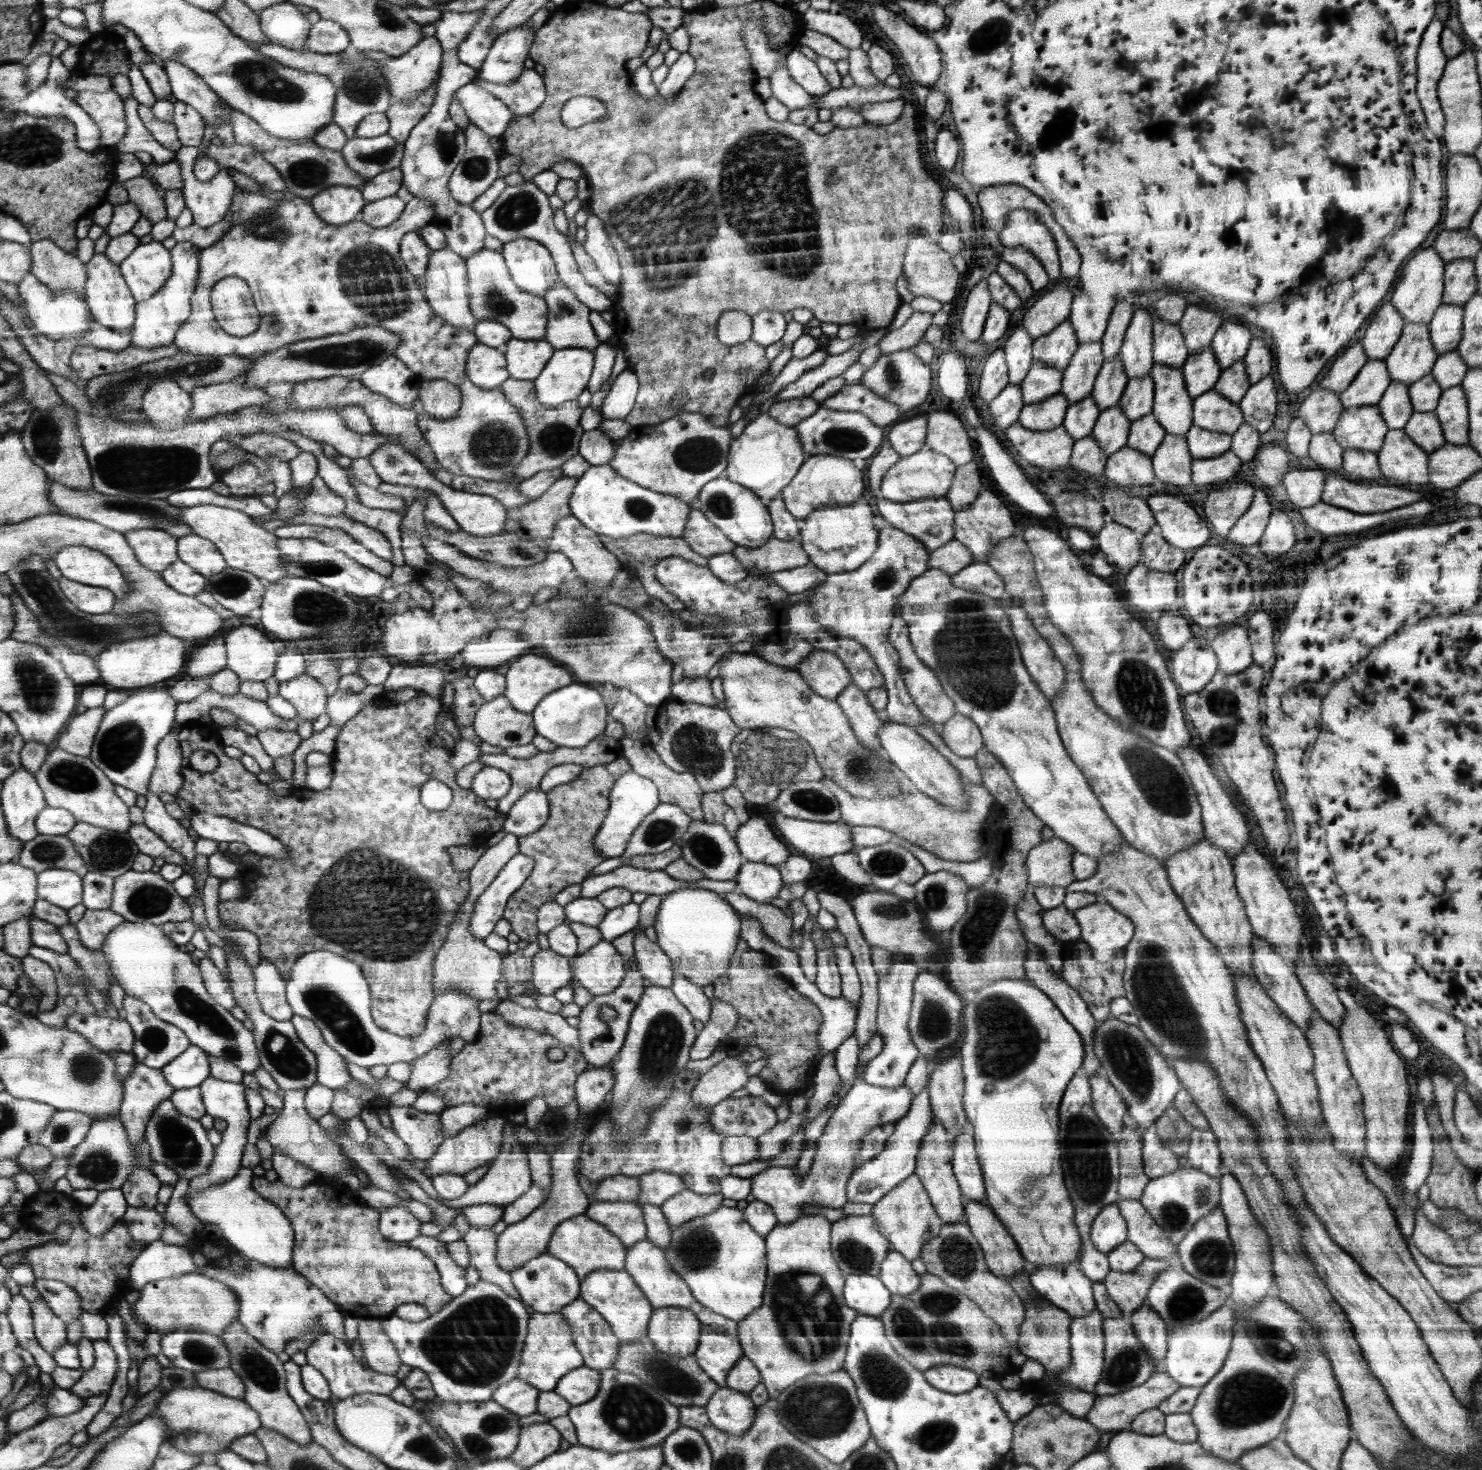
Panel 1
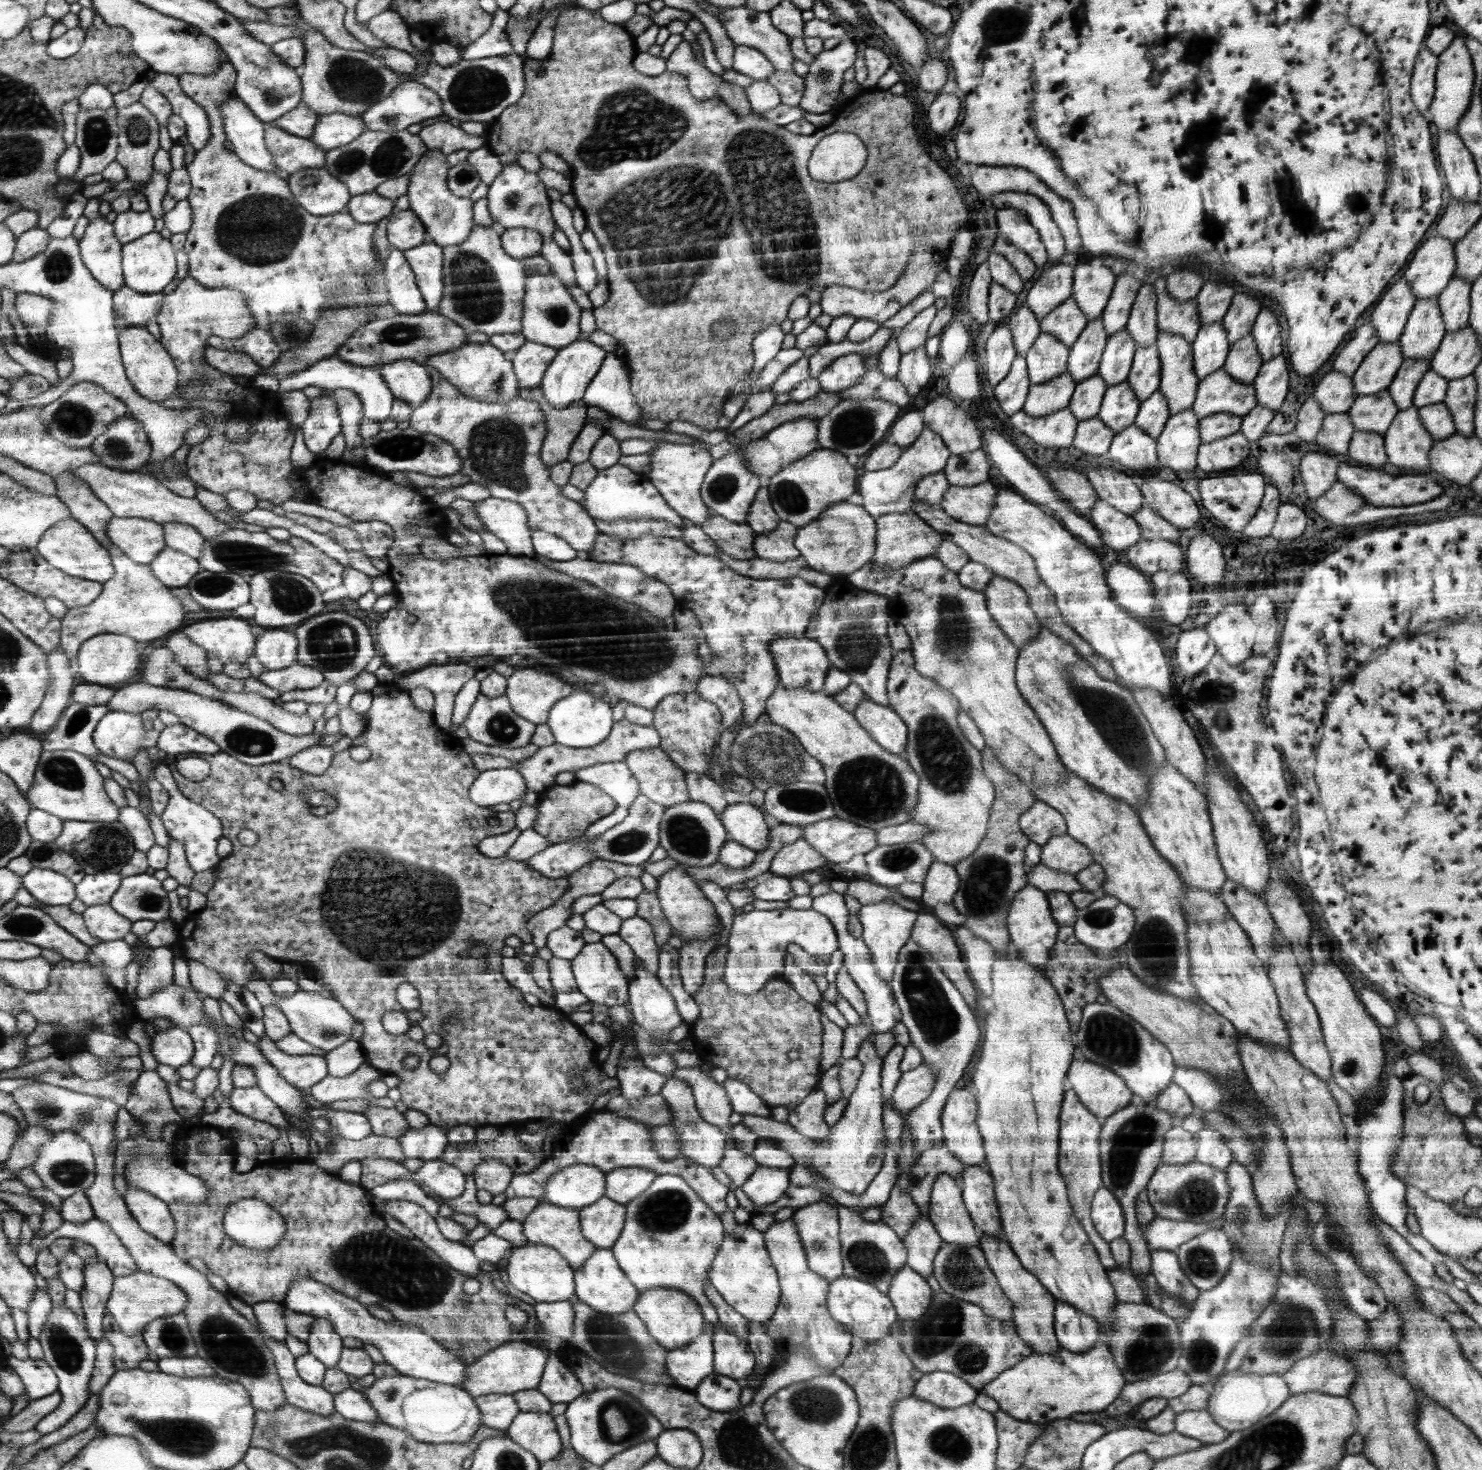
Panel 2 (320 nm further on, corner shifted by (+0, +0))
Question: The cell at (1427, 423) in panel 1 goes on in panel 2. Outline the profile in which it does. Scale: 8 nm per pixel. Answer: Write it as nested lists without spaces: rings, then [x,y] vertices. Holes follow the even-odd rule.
[[[1442,403],[1429,404],[1418,409],[1421,423],[1431,434],[1434,442],[1447,439],[1456,433],[1455,424],[1448,407]]]

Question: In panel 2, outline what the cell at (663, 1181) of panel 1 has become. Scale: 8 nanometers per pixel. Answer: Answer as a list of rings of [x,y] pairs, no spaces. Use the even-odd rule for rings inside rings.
[[[640,1167],[619,1168],[606,1175],[605,1196],[625,1206],[648,1190],[659,1176],[652,1169]]]

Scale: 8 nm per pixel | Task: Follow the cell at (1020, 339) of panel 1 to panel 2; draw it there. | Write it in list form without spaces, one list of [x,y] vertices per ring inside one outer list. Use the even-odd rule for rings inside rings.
[[[1025,305],[1011,315],[1006,324],[1010,327],[1016,354],[1026,356],[1028,350],[1041,333],[1039,320],[1030,308]]]

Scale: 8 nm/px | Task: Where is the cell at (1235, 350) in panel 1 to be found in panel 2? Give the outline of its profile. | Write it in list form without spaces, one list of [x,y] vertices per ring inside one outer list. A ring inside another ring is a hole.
[[[1235,293],[1226,314],[1220,320],[1230,344],[1251,332],[1261,309],[1262,303],[1257,297],[1249,293]]]

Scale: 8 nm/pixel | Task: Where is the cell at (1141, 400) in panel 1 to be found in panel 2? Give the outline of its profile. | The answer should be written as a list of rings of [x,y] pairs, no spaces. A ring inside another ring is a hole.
[[[1156,342],[1136,348],[1130,375],[1127,379],[1140,402],[1148,400],[1160,385],[1160,360]]]

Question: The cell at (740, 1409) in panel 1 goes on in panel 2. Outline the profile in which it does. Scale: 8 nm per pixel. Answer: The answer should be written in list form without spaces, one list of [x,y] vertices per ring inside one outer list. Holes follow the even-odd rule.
[[[716,1372],[712,1373],[693,1391],[698,1400],[717,1411],[731,1411],[738,1407],[743,1392],[741,1382]]]

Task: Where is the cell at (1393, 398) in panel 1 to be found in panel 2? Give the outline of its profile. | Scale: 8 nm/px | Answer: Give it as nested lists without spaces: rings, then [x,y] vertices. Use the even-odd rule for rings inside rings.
[[[1403,360],[1394,381],[1387,389],[1400,411],[1413,405],[1414,391],[1422,376],[1431,369],[1429,360]]]

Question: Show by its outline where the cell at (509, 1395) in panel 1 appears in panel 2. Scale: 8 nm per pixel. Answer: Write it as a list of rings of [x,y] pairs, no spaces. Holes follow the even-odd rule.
[[[488,1394],[475,1398],[482,1411],[483,1426],[505,1430],[511,1426],[521,1409],[512,1395]]]

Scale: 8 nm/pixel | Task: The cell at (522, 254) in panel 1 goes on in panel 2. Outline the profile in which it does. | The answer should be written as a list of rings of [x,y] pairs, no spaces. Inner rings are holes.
[[[509,228],[500,235],[502,248],[520,262],[523,258],[538,255],[543,245],[542,235],[534,229]]]

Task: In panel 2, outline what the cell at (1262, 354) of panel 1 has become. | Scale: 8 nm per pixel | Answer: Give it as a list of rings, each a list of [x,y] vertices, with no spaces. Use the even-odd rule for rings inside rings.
[[[1262,308],[1252,325],[1250,334],[1254,337],[1258,354],[1263,362],[1282,354],[1284,345],[1280,332],[1282,327],[1278,323],[1278,317],[1271,310]]]

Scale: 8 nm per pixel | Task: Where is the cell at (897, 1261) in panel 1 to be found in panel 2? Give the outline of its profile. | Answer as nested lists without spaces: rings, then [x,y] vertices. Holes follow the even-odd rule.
[[[904,1266],[892,1279],[887,1296],[898,1319],[919,1320],[926,1315],[928,1307],[931,1306],[932,1291],[924,1276],[915,1269]]]

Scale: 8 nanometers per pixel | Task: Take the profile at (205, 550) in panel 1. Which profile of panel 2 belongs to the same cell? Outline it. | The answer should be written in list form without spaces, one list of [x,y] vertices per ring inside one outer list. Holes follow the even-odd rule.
[[[164,523],[162,525],[167,543],[166,548],[188,553],[188,556],[196,557],[197,560],[202,558],[206,539],[195,526],[184,523]]]

